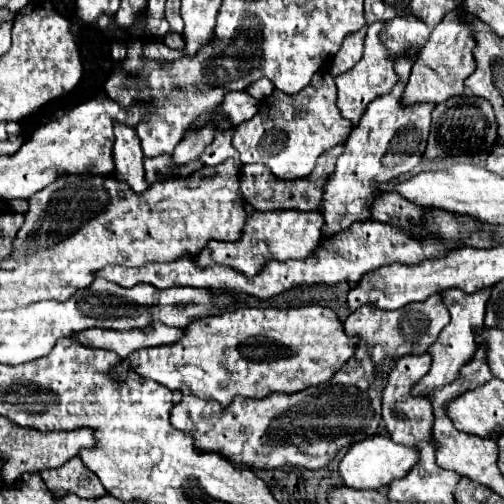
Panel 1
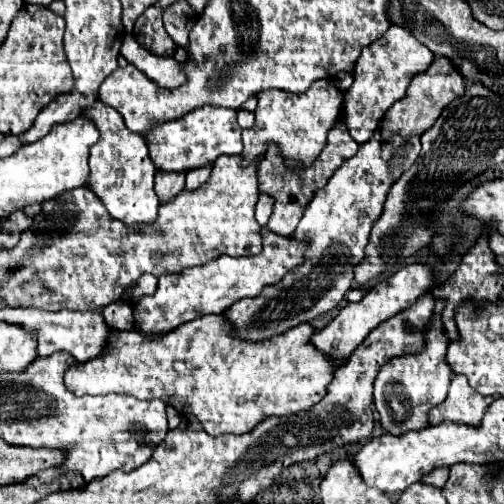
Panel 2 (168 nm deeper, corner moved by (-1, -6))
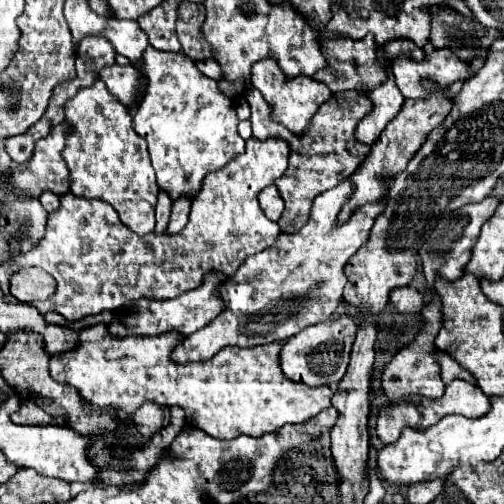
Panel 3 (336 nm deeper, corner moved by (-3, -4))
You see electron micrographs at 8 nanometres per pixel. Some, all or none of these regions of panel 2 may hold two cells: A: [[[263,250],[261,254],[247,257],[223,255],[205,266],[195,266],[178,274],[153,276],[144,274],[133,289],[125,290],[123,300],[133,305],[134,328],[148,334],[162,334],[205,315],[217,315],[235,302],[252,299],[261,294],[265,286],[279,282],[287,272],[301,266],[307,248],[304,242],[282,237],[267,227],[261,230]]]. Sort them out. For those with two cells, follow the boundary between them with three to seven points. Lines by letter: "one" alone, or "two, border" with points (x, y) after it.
A: two, border (158, 277), (154, 291), (150, 295), (140, 297), (132, 304)

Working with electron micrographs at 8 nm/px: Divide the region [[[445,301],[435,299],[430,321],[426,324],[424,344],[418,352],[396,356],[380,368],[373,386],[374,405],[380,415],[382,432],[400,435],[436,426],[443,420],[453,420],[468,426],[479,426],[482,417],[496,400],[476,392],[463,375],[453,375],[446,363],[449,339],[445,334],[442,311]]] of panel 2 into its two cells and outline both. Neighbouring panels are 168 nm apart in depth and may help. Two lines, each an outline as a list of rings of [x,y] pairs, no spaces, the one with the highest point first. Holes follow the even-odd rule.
[[[435,299],[433,313],[426,324],[422,350],[388,360],[376,375],[373,399],[380,415],[379,428],[382,426],[382,432],[400,435],[428,427],[428,411],[447,398],[453,374],[446,363],[449,339],[442,322],[444,305],[442,299]]]
[[[453,375],[447,398],[428,411],[429,426],[436,426],[449,419],[477,427],[494,400],[496,397],[483,396],[476,392],[463,375]]]

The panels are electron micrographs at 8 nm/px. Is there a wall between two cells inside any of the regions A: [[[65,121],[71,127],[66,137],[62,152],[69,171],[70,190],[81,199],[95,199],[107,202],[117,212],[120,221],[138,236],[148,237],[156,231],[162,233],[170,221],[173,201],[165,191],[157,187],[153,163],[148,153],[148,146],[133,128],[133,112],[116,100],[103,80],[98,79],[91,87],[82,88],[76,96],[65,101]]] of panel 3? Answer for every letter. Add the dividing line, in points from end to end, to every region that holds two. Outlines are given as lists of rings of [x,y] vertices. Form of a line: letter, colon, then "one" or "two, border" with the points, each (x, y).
A: two, border (161, 191), (157, 195), (154, 205), (155, 230)

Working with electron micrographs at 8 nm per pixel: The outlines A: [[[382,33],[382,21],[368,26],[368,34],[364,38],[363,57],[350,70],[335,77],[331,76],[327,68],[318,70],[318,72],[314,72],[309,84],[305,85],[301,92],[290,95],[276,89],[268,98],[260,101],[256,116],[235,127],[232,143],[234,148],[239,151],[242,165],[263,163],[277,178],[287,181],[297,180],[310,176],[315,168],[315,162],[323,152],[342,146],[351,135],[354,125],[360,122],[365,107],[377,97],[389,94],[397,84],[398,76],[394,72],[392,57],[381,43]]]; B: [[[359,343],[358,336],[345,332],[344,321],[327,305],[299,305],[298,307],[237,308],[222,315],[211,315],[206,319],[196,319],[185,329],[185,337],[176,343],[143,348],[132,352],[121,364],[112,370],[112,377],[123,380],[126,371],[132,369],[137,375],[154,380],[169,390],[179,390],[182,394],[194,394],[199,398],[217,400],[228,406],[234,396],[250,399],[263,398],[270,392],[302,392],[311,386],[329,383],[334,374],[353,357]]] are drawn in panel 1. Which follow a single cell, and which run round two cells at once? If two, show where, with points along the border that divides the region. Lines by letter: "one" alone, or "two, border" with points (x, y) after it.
A: two, border (334, 77), (333, 82), (337, 91), (336, 107), (353, 125)
B: one

